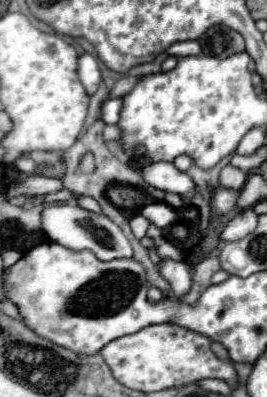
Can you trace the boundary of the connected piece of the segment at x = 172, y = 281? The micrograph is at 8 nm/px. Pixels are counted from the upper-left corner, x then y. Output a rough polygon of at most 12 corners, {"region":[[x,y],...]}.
{"region":[[159,263],[159,273],[171,285],[175,297],[189,293],[187,263]]}

